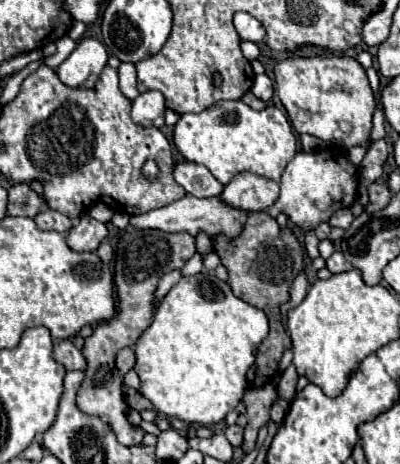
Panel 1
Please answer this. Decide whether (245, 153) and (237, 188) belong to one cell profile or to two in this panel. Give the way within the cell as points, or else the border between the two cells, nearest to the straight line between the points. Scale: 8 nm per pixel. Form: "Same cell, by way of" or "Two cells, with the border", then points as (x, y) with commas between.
Two cells, with the border (224, 185), (229, 184), (237, 174), (244, 171), (254, 172), (259, 174), (259, 176), (275, 180), (275, 182), (280, 181)

